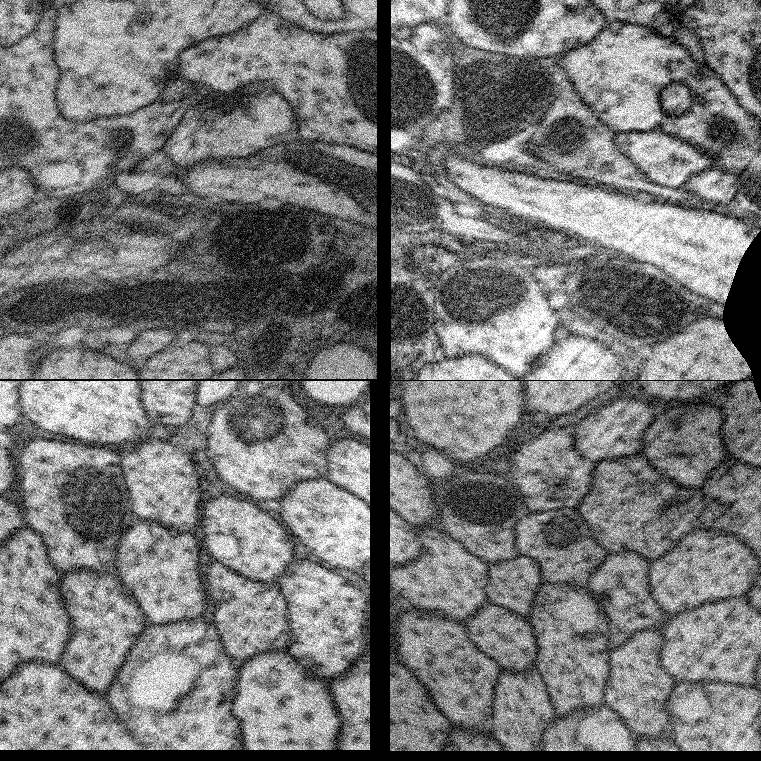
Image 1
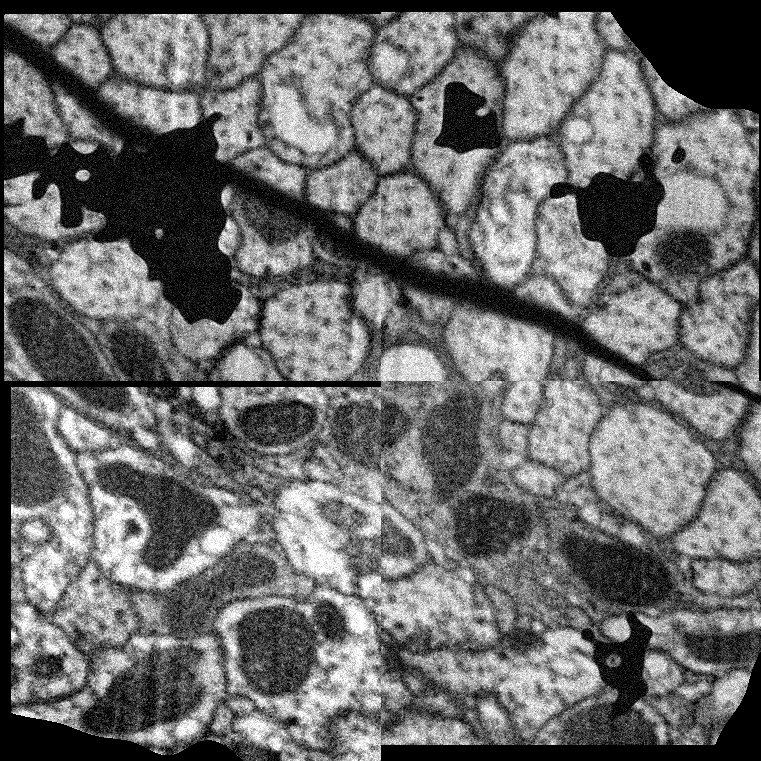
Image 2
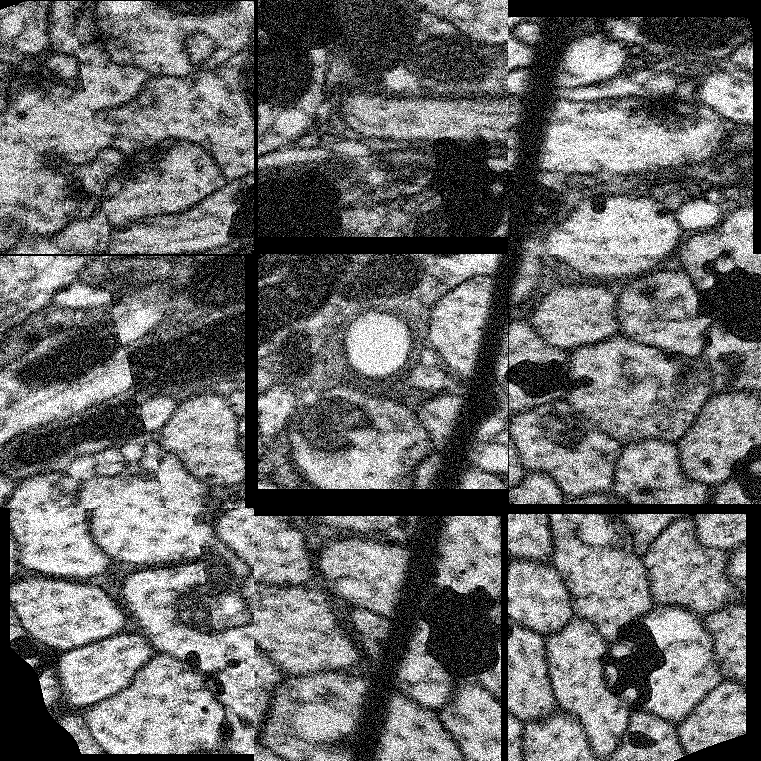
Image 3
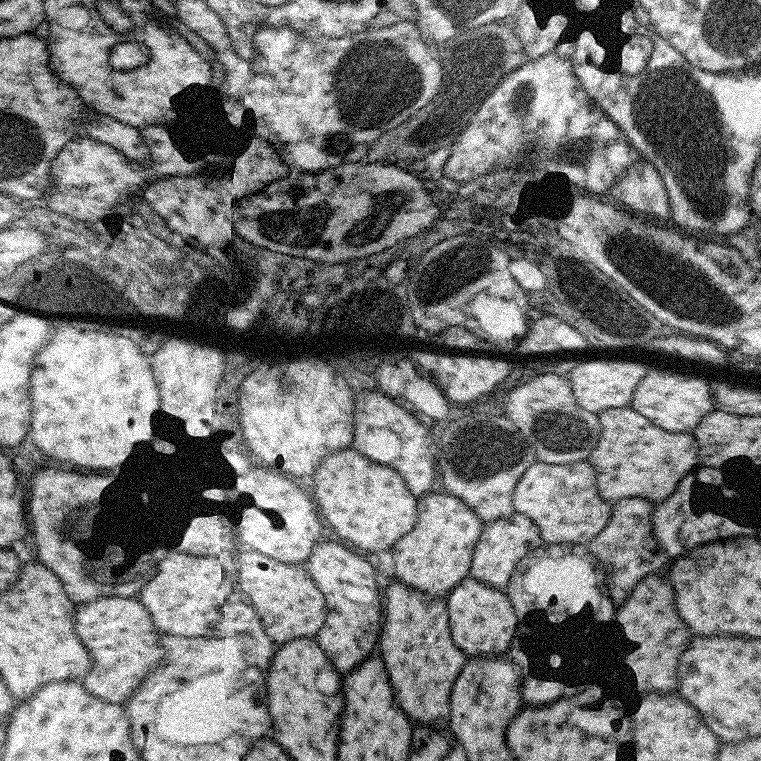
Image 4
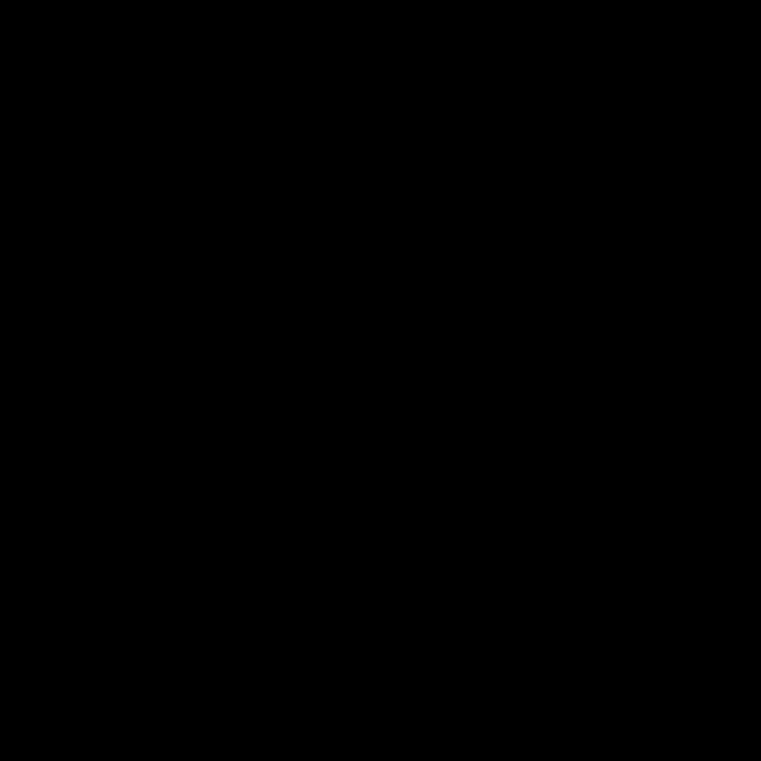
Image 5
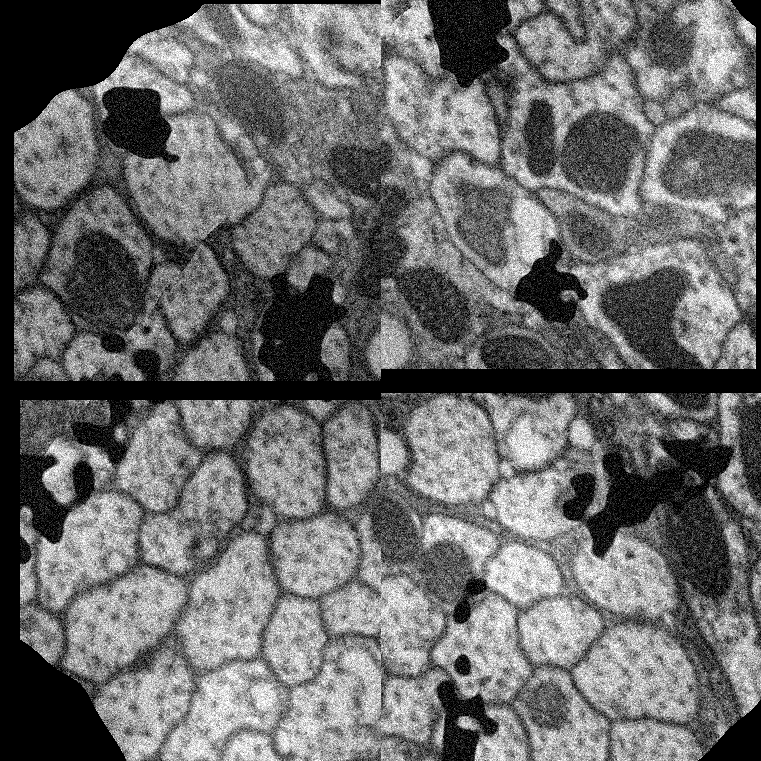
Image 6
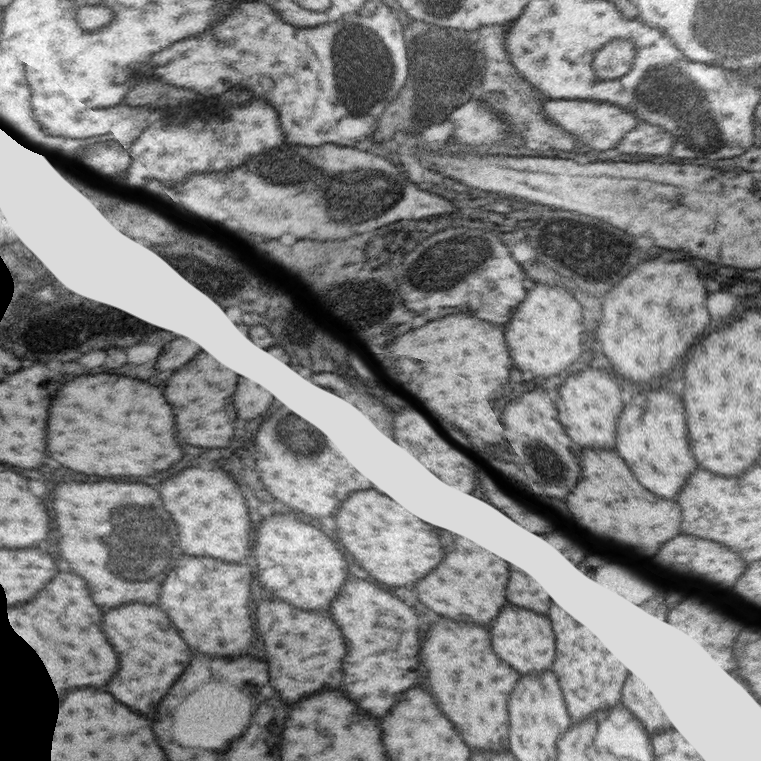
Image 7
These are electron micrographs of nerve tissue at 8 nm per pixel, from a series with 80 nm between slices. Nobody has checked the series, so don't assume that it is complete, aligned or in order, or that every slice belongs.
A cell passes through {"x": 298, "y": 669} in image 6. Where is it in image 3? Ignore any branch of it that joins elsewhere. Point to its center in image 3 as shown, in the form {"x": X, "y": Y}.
{"x": 536, "y": 596}

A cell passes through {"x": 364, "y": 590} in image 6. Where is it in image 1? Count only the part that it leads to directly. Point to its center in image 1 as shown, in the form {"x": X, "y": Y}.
{"x": 514, "y": 581}

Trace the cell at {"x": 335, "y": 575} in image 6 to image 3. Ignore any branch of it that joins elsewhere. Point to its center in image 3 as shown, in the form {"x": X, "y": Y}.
{"x": 471, "y": 560}

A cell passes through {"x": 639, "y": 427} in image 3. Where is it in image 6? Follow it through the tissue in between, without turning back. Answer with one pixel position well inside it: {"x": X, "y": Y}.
{"x": 479, "y": 651}

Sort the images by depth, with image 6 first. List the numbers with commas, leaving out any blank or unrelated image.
6, 2, 4, 7, 1, 3

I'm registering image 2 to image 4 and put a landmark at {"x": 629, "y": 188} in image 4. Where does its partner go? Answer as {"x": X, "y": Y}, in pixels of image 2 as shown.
{"x": 85, "y": 435}

